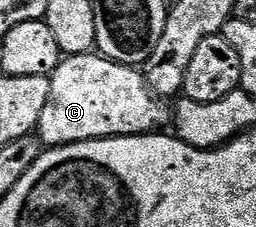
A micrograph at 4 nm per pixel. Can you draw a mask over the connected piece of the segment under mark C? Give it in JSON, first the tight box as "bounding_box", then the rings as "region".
{"bounding_box":[37,53,173,148],"region":[[[98,53],[86,55],[68,55],[59,64],[59,68],[49,76],[51,88],[49,101],[41,109],[37,134],[44,148],[64,147],[70,143],[84,143],[90,139],[110,139],[120,135],[145,135],[158,132],[172,122],[173,111],[166,107],[162,98],[156,97],[147,85],[142,70],[126,67],[124,63],[114,63]]]}

